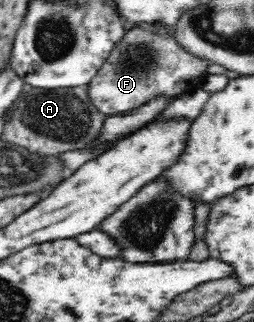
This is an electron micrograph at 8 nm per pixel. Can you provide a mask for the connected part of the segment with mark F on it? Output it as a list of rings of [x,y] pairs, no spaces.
[[[139,25],[128,31],[106,59],[107,63],[103,63],[101,71],[88,83],[88,98],[107,117],[141,107],[159,94],[177,97],[201,86],[208,63],[186,53],[174,36],[163,36],[162,31],[156,35],[151,31],[157,30]]]

